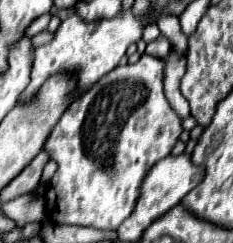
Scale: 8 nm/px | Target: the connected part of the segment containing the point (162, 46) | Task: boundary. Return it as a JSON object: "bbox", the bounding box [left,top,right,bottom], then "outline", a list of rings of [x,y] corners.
{"bbox":[145,35,171,57],"outline":[[[159,35],[155,41],[151,41],[151,43],[147,45],[145,53],[149,53],[149,55],[155,55],[155,57],[165,57],[165,55],[169,53],[169,49],[171,49],[171,43],[169,43],[169,39],[165,39],[165,35]]]}

